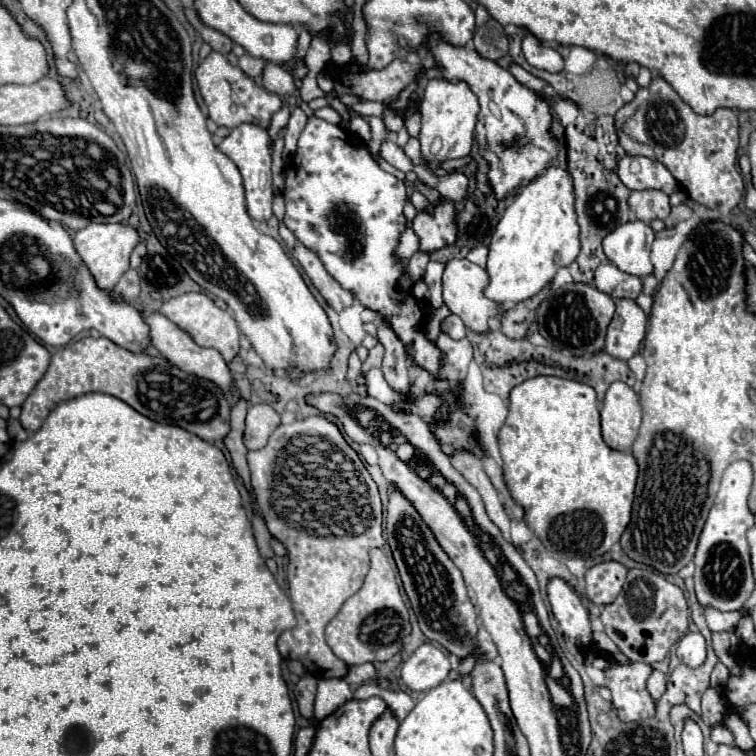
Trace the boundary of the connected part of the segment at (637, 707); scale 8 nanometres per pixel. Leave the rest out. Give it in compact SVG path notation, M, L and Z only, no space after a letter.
M617 663L605 671L611 679L609 689L613 693L613 707L617 717L625 723L641 721L655 715L655 701L645 689L645 681L651 673L651 665L647 663Z

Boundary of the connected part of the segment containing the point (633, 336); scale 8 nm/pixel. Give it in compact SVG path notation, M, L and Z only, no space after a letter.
M617 299L615 315L607 327L605 351L617 359L631 359L645 337L647 315L633 299Z

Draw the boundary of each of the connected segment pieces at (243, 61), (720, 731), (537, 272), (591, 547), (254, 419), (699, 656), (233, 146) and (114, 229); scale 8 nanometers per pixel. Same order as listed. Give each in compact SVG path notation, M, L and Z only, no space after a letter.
M243 55L243 57L239 59L239 67L241 67L241 71L243 71L247 77L255 79L257 75L261 75L261 73L263 73L265 61L255 59L255 57L251 57L251 55Z
M717 723L717 725L711 727L711 741L715 741L715 743L725 743L725 745L735 745L731 731L729 731L727 727L723 727L721 723Z
M563 167L547 169L519 191L505 209L489 243L485 265L489 273L489 285L485 287L487 299L501 305L525 301L539 293L555 277L559 267L567 267L579 255L579 225L573 203L571 175Z
M543 375L515 385L509 393L509 415L497 433L497 441L499 441L499 449L501 449L501 457L503 457L503 477L505 477L507 489L511 493L513 501L523 507L523 511L525 511L523 521L541 539L545 549L549 549L553 553L565 553L571 557L589 559L589 557L601 557L603 553L609 551L611 545L615 545L619 541L621 533L625 531L625 527L631 519L631 503L633 503L633 491L635 491L635 481L637 481L637 463L631 453L613 451L605 445L605 441L601 437L599 409L597 409L597 397L595 397L593 387L589 387L585 383L561 379L561 377L543 377Z
M251 405L245 419L243 443L247 449L261 449L267 445L269 435L279 427L279 415L271 405Z
M687 633L683 635L683 639L677 645L677 657L681 659L681 663L685 663L687 667L699 667L705 661L705 639L703 635L697 633Z
M243 123L217 145L219 151L223 151L241 171L243 177L243 189L245 189L245 205L247 213L255 221L267 221L271 213L271 199L273 199L273 185L271 185L271 139L267 129L257 127L253 123Z
M91 223L85 229L73 233L75 251L79 253L79 257L87 265L87 269L93 275L97 287L103 289L103 291L111 291L111 287L115 287L115 283L129 269L129 255L135 249L137 243L139 243L137 231L129 225L123 225L123 223L107 223L107 225Z

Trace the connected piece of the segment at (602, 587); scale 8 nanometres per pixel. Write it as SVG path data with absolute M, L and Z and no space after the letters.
M605 561L595 567L591 567L585 573L585 589L587 597L595 605L607 605L613 603L623 587L623 579L627 575L627 569L617 561Z

